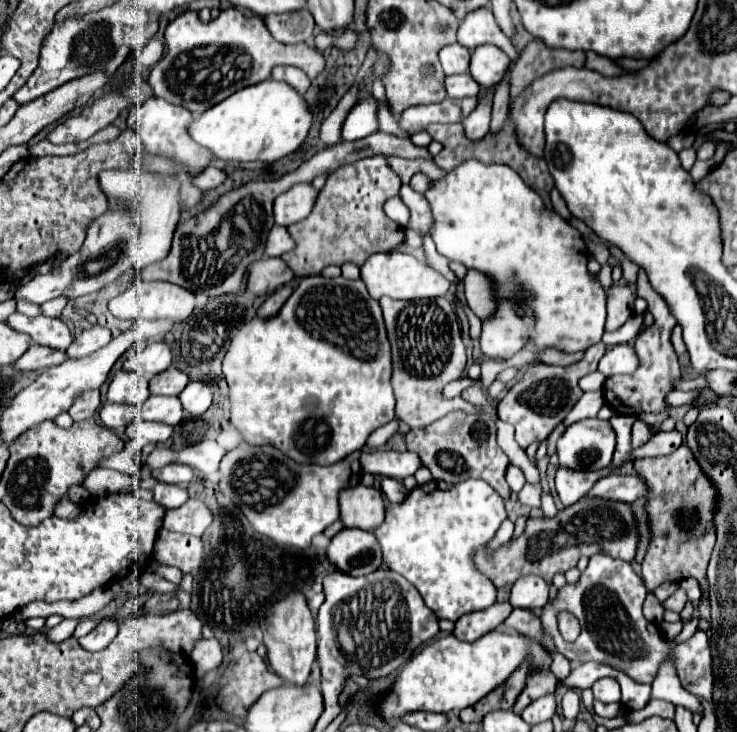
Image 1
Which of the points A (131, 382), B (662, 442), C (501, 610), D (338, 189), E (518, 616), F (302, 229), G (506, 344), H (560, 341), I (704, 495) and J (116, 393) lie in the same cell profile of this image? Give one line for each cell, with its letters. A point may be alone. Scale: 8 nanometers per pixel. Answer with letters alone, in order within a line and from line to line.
A J
B
C
D F
E
G H
I

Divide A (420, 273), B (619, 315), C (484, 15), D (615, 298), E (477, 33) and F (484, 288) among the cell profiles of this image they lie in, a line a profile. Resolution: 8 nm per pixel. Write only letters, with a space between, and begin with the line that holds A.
A
B D
C E
F

